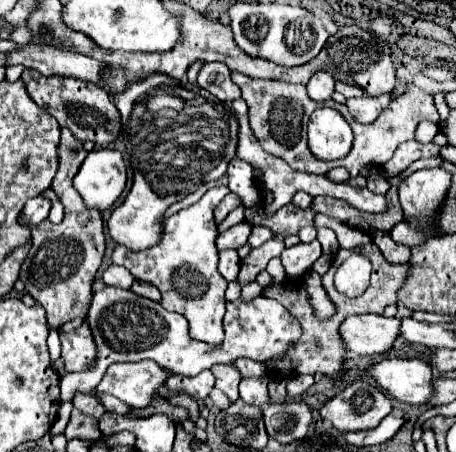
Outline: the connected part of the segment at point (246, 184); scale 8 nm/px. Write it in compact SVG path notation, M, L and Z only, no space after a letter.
M231 160L227 168L229 188L233 194L241 198L245 208L251 208L259 202L259 190L253 180L253 166L245 164L243 160Z

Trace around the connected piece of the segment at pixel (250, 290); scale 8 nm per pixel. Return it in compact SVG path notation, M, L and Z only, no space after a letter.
M256 281L246 284L241 290L241 298L249 302L262 294L262 287Z

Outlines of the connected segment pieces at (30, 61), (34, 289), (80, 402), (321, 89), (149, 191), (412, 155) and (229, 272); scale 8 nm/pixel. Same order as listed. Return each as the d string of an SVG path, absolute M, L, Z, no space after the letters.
M17 46L15 50L7 52L7 66L23 64L25 68L33 68L43 76L77 76L81 80L101 84L99 72L103 64L95 62L93 58L81 56L71 50L63 48L41 48L41 46Z
M61 128L61 144L59 144L59 170L53 178L51 188L59 194L61 204L65 206L65 218L61 224L51 224L43 220L39 228L29 228L33 238L33 248L23 264L21 282L25 290L47 310L47 322L51 330L59 330L65 322L87 316L87 308L91 302L91 286L97 268L101 266L101 258L105 252L105 236L103 236L103 220L97 210L87 210L83 198L73 186L75 172L79 164L85 160L87 150L81 140L77 140L67 128Z
M75 392L75 396L73 396L73 406L75 406L77 410L81 410L83 414L93 416L93 418L101 418L103 412L105 412L101 400L99 400L93 392L87 392L87 394Z
M317 72L315 76L311 76L311 80L307 84L307 94L315 102L325 102L331 98L333 86L335 86L335 78L331 74Z
M133 168L133 170L135 170L133 188L131 188L129 196L125 198L125 202L113 210L113 214L109 218L109 234L111 234L113 242L123 244L133 252L139 252L139 250L151 248L153 244L159 242L159 238L163 234L161 216L173 202L179 202L179 192L171 192L171 196L159 196L159 192L155 192L155 188L151 188L151 184L147 184L147 180L143 180L143 172L139 172L139 168Z
M415 140L403 142L395 150L395 156L391 158L391 162L381 166L381 174L385 178L393 178L399 172L403 172L409 164L413 164L415 160L419 160L419 158L437 158L437 156L439 156L439 146L435 146L433 142L429 142L429 144L419 144Z
M221 250L219 252L219 274L227 280L233 282L239 274L239 256L237 250Z

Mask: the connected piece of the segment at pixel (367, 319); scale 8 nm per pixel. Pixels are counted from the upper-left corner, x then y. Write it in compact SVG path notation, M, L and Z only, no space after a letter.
M361 314L343 320L339 334L347 350L361 356L381 356L393 348L399 334L399 318L381 314Z

